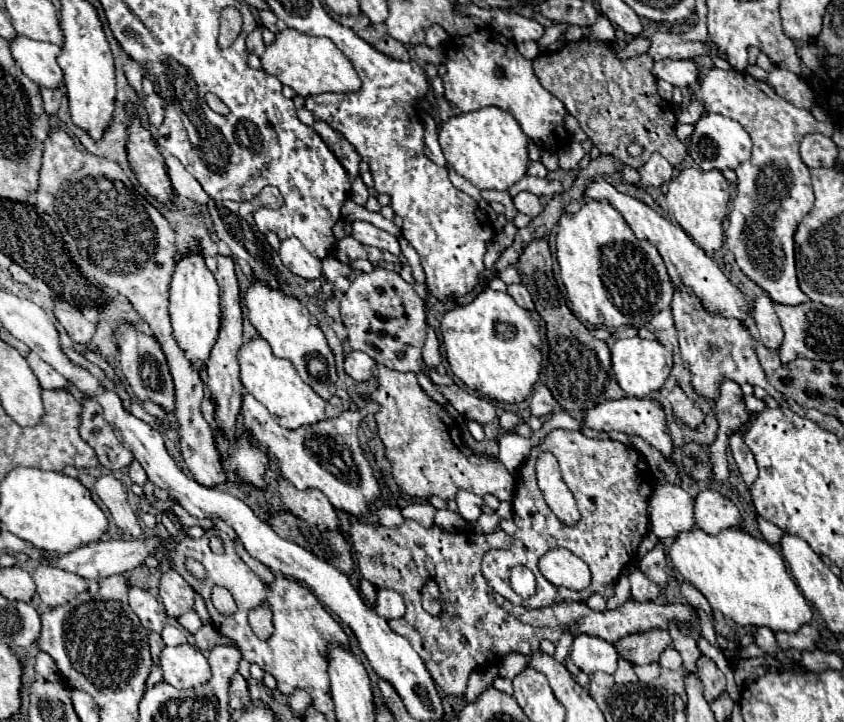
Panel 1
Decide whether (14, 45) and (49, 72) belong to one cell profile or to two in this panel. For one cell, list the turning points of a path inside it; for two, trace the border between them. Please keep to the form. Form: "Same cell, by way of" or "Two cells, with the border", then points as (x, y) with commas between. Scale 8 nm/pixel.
Same cell, by way of (34, 61)

